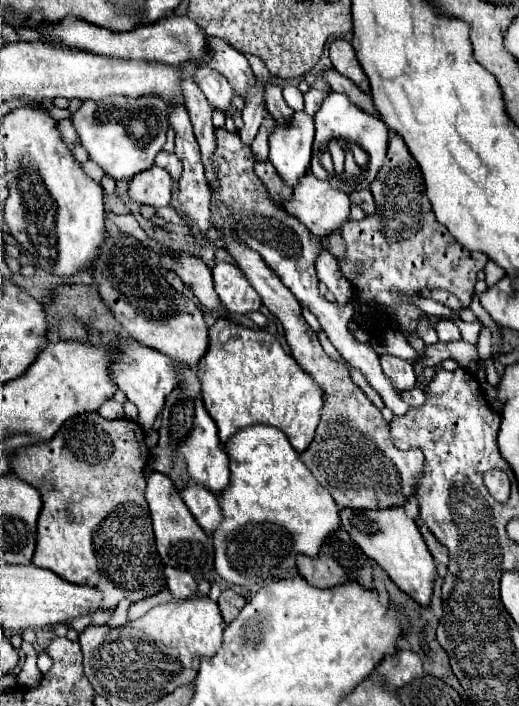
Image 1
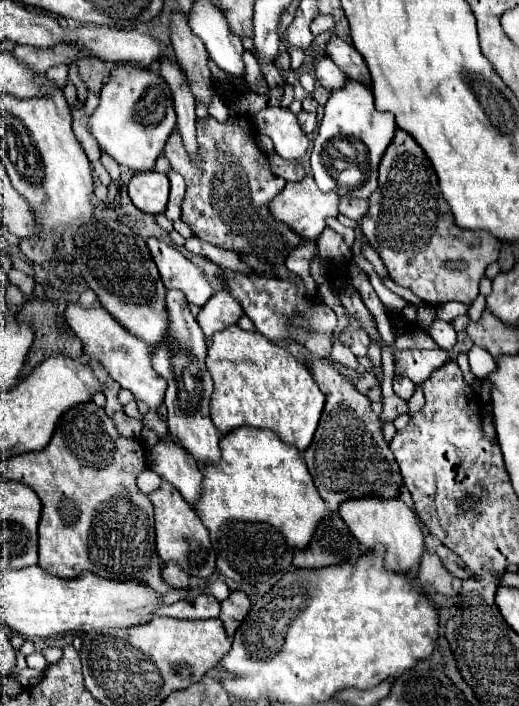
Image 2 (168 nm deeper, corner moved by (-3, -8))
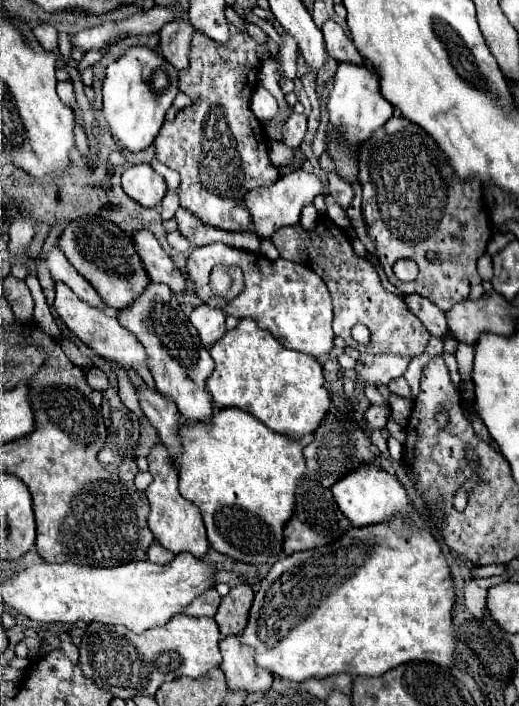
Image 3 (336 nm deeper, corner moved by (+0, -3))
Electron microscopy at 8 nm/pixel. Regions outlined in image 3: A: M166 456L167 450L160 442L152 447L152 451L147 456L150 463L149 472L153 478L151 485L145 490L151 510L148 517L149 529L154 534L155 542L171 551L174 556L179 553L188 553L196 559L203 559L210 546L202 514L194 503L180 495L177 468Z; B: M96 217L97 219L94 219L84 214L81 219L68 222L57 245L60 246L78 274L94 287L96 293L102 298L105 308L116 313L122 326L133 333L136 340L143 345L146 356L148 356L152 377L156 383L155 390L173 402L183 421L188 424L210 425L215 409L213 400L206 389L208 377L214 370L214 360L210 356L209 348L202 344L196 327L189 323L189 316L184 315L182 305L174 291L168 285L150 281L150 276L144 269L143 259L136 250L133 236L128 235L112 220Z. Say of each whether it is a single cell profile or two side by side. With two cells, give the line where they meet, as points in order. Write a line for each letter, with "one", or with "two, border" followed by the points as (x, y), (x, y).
A: one
B: two, border (151, 282), (129, 306), (116, 313)

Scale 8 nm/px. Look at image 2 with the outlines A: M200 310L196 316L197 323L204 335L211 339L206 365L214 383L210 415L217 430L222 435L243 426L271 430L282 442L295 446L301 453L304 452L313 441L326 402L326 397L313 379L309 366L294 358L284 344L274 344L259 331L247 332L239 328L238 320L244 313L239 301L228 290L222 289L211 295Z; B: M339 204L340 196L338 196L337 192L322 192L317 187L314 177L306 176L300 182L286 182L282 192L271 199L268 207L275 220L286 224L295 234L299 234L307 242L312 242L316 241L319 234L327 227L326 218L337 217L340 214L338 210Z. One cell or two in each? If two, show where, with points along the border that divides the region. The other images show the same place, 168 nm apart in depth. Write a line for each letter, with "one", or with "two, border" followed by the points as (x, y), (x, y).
A: two, border (237, 325), (231, 324), (220, 329), (211, 338)
B: one

